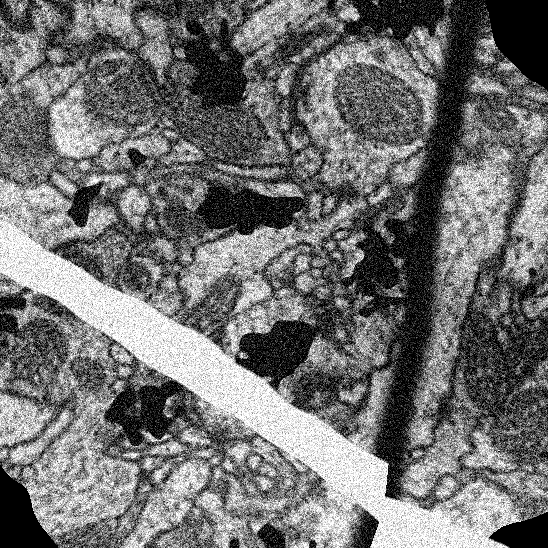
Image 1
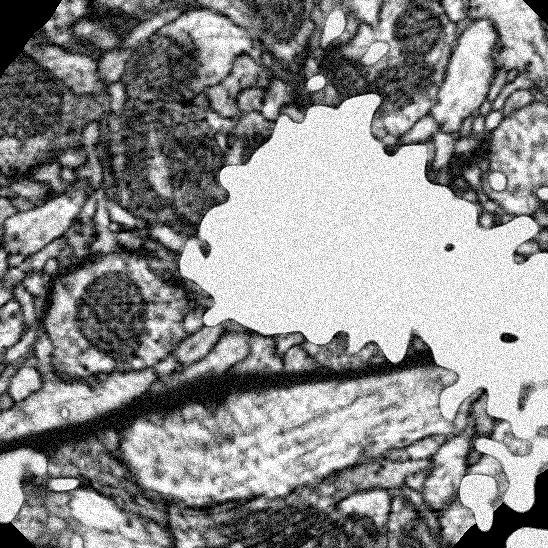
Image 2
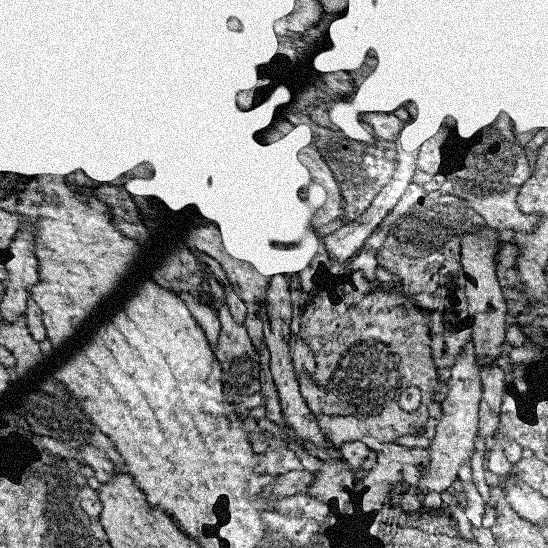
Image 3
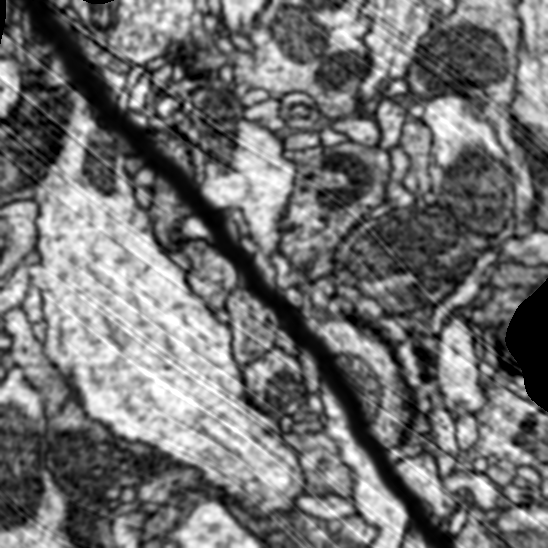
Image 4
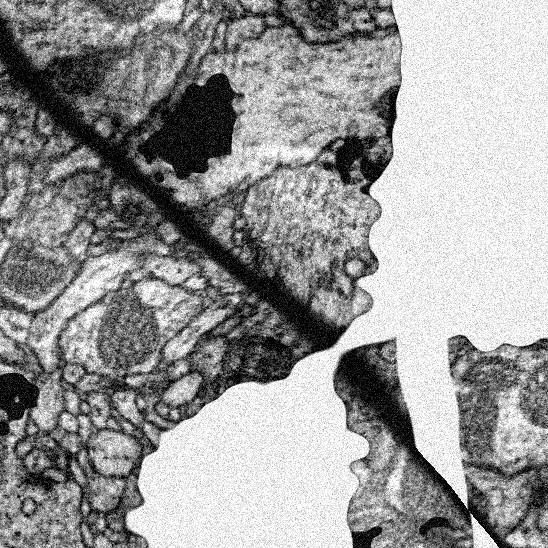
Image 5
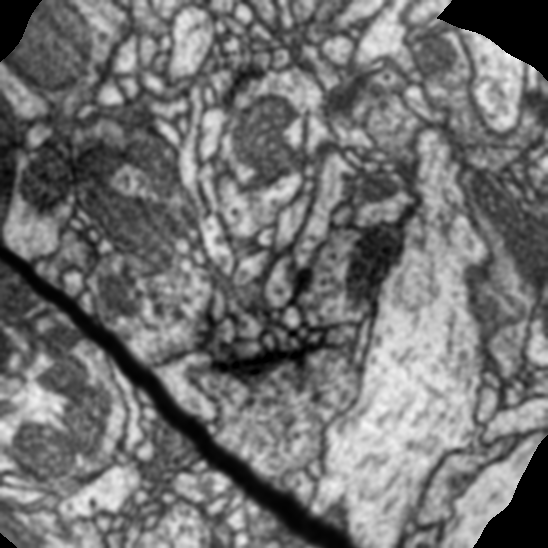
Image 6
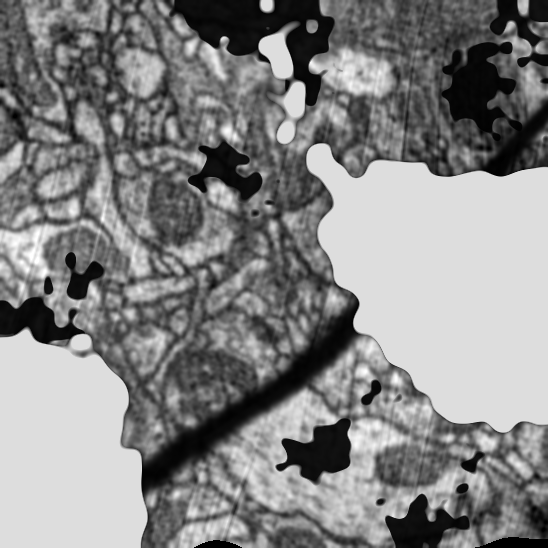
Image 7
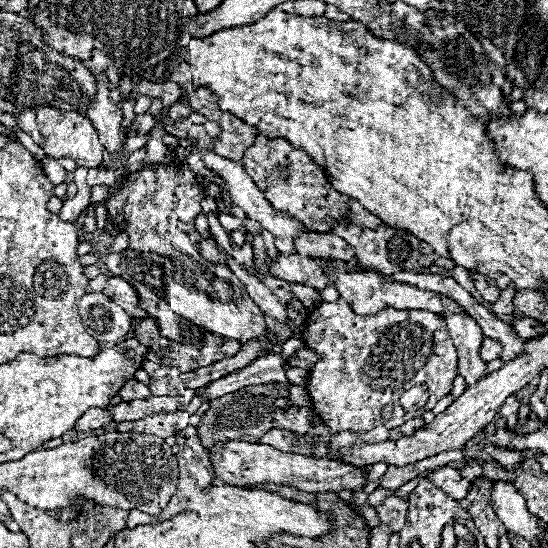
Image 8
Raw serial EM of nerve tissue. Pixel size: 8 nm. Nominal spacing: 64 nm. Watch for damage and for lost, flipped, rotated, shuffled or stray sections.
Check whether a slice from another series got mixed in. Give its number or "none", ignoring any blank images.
none

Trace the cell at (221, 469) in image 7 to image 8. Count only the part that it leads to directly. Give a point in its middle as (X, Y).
(303, 7)

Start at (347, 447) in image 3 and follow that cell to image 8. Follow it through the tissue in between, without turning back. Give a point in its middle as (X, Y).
(491, 350)

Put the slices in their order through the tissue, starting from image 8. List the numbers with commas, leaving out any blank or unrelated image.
8, 3, 1, 4, 2, 6, 5, 7

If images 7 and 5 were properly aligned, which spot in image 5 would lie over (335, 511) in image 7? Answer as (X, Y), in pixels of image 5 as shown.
(347, 57)

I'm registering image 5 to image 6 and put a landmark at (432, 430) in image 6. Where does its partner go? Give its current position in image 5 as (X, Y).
(287, 67)

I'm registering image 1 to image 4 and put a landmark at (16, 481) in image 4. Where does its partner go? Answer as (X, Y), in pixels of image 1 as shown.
(532, 417)

